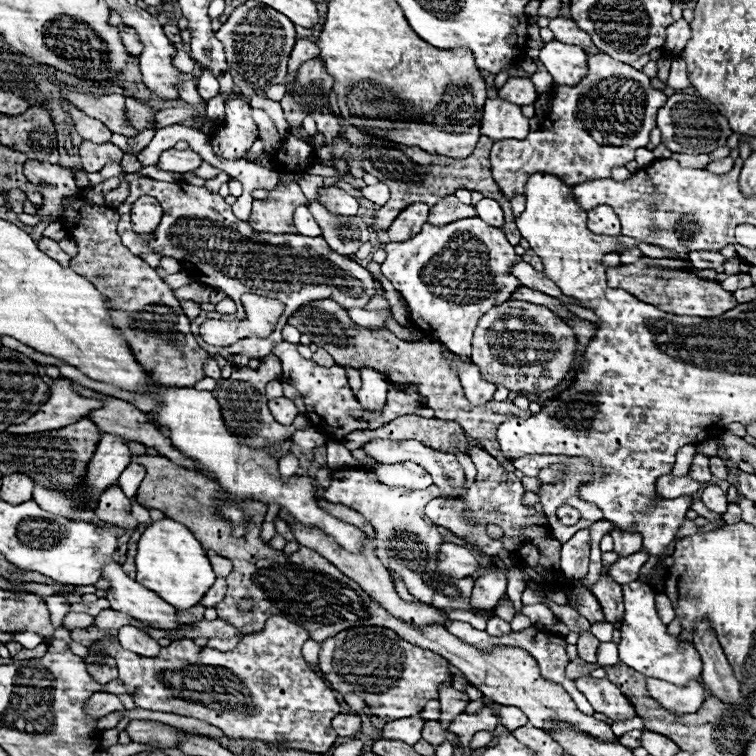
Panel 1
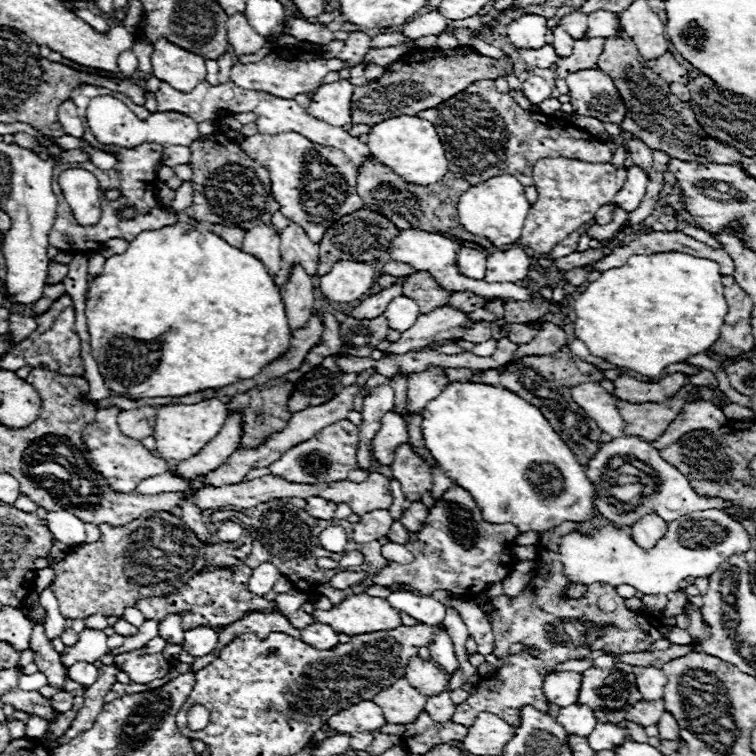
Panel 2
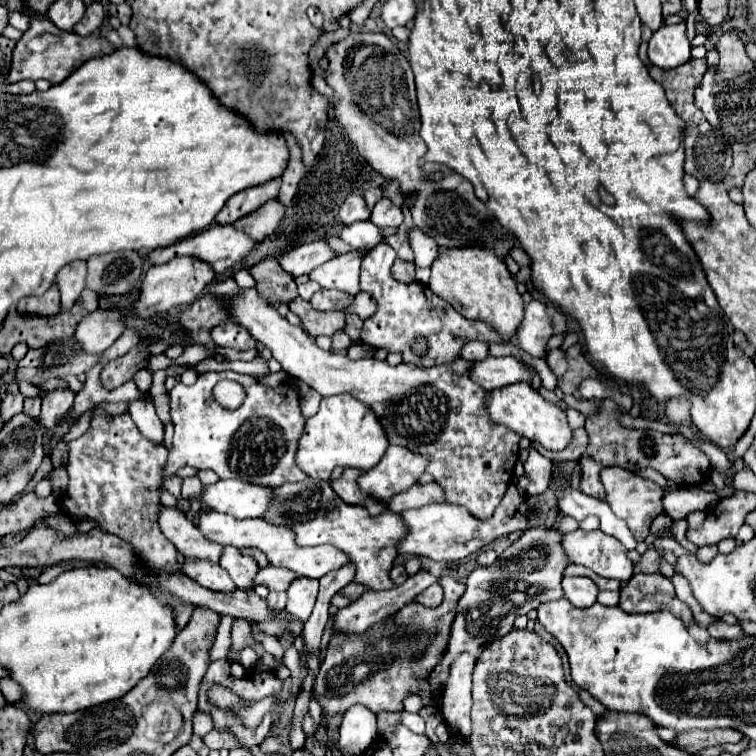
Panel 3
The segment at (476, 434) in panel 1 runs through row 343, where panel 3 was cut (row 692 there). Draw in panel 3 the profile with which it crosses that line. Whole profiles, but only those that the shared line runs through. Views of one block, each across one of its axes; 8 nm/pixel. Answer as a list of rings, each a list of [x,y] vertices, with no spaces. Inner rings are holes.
[[[444,576],[438,580],[444,588],[444,602],[434,608],[424,608],[416,602],[406,604],[396,618],[388,620],[386,636],[382,644],[370,646],[366,644],[366,636],[336,636],[328,646],[328,654],[322,662],[320,674],[314,682],[314,698],[322,708],[328,730],[328,744],[338,742],[338,724],[342,714],[354,706],[364,704],[372,712],[394,712],[402,708],[402,700],[408,694],[418,694],[426,704],[436,704],[438,692],[428,682],[418,682],[420,678],[428,678],[430,670],[438,664],[438,656],[446,650],[446,640],[450,634],[450,624],[454,618],[454,608],[458,596],[462,596],[464,584]],[[442,618],[442,620],[438,620]]]

